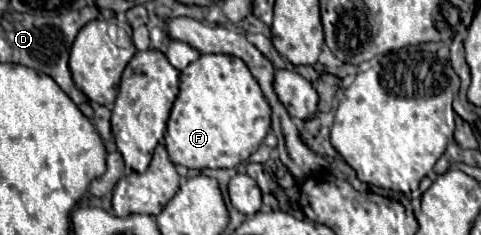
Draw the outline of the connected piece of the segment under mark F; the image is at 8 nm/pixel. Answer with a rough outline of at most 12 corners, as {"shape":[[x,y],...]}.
{"shape":[[248,66],[180,72],[164,144],[186,168],[236,168],[270,132]]}

